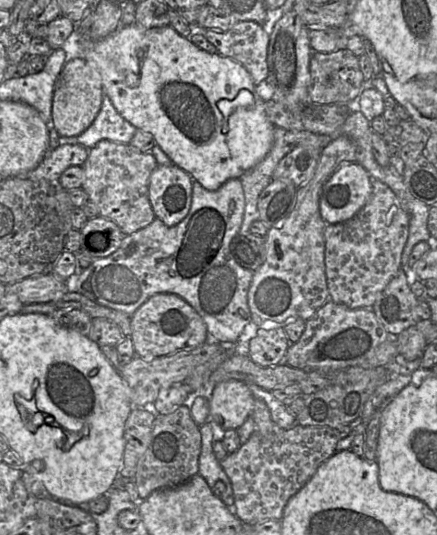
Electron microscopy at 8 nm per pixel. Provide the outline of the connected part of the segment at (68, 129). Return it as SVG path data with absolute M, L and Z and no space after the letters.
M74 58L65 63L56 82L51 127L62 138L77 137L95 120L103 98L103 84L99 72L84 58Z

